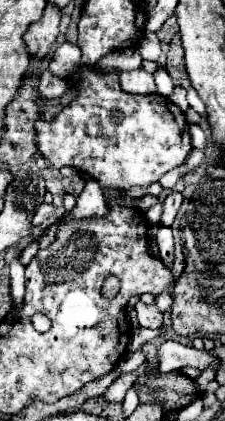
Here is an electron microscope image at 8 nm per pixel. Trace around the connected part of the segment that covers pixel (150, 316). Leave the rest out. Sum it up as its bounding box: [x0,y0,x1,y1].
[136,302,162,328]

